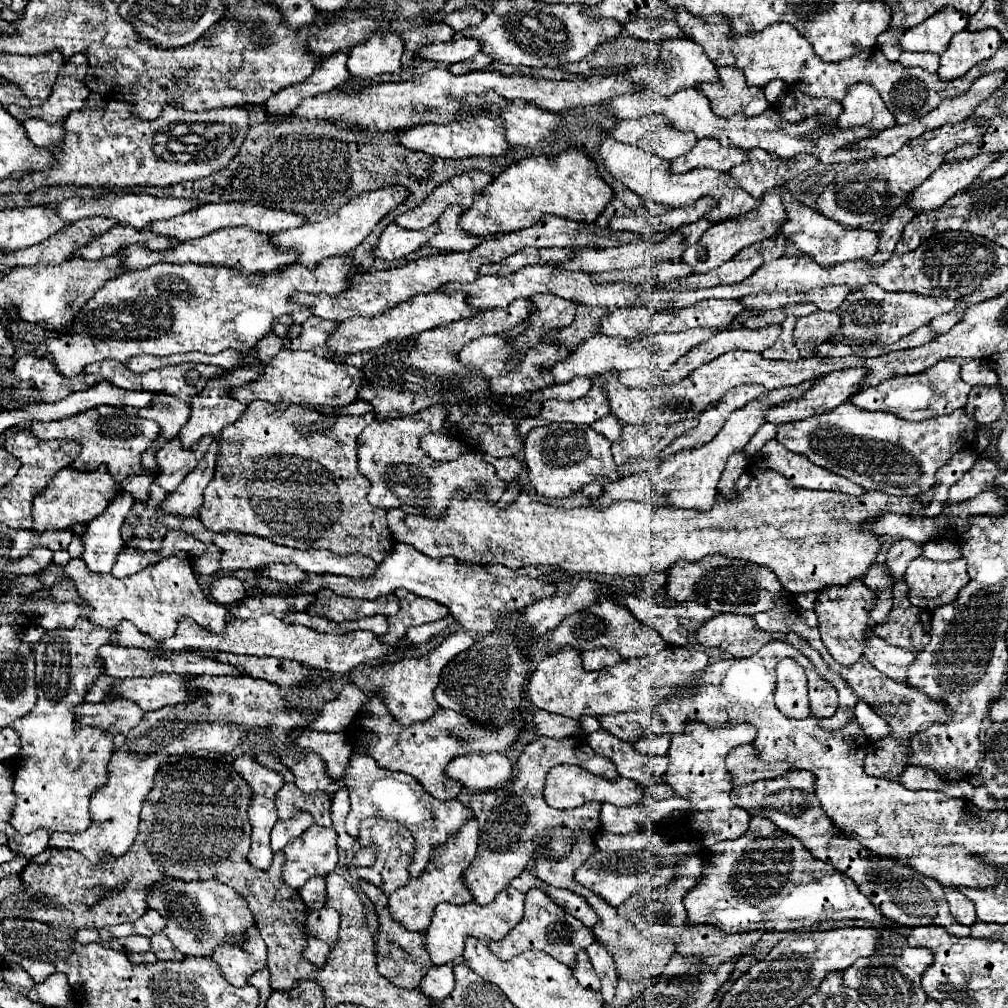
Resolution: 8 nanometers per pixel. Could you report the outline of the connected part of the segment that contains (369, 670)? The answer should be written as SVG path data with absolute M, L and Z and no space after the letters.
M457 631L457 633L449 633L447 637L443 637L439 641L437 647L433 647L427 655L423 657L409 657L409 659L403 659L399 663L393 663L393 665L385 665L385 667L363 667L363 669L357 669L353 675L351 675L351 681L355 685L359 685L367 695L373 695L377 689L381 689L385 693L385 705L389 707L391 715L401 723L401 725L411 725L415 721L425 721L429 719L435 709L439 707L439 703L433 699L433 691L439 683L439 675L441 675L441 669L455 657L459 655L461 651L469 649L471 645L475 643L475 639L467 633L467 631Z

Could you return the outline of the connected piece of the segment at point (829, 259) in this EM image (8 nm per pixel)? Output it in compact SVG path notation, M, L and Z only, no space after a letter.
M791 185L777 187L777 191L785 191L785 211L789 211L789 223L785 223L785 227L781 227L781 231L777 231L777 233L785 235L785 239L789 239L799 251L813 257L821 267L833 267L833 265L845 263L845 261L869 259L871 255L877 253L877 247L879 247L877 231L847 229L845 225L823 217L821 213L817 213L815 209L807 207L803 201L799 201L793 195Z

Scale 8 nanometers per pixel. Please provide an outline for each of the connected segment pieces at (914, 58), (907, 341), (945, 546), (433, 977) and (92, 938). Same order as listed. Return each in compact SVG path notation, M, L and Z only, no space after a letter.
M901 53L899 63L903 67L921 67L929 73L937 73L939 67L939 57L931 53Z
M925 325L925 327L919 327L917 331L913 331L913 333L905 335L905 339L899 339L899 341L895 343L895 351L911 349L911 347L921 347L921 345L929 343L929 341L931 341L931 339L935 339L935 337L937 337L937 333L935 333L935 331L931 331L927 325Z
M941 539L941 541L925 543L921 557L933 559L933 561L951 561L951 559L959 559L961 557L961 551L957 549L957 543L951 543L947 539Z
M451 965L431 967L425 979L421 981L421 991L431 999L445 999L449 993L453 993L453 987L455 987L455 975Z
M81 929L81 931L77 931L75 939L77 939L79 943L83 943L83 945L85 945L85 943L99 943L99 941L101 941L97 929Z

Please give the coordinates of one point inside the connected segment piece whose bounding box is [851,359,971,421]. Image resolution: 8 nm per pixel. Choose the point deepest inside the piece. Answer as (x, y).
(939, 390)

